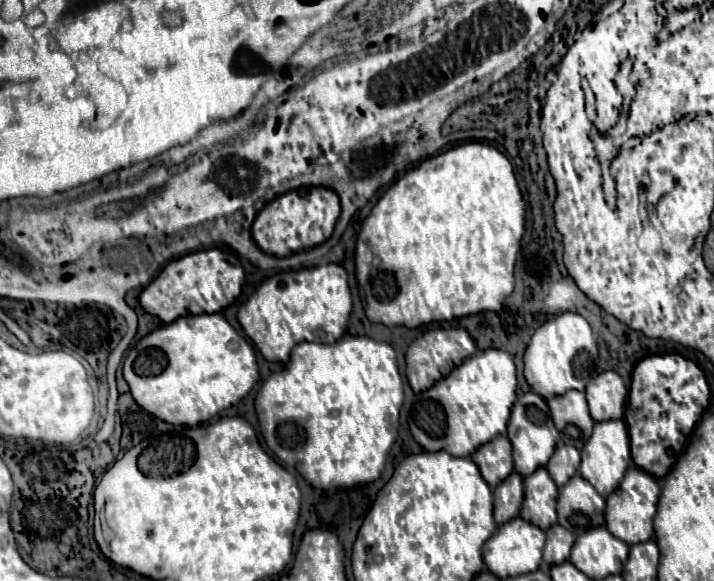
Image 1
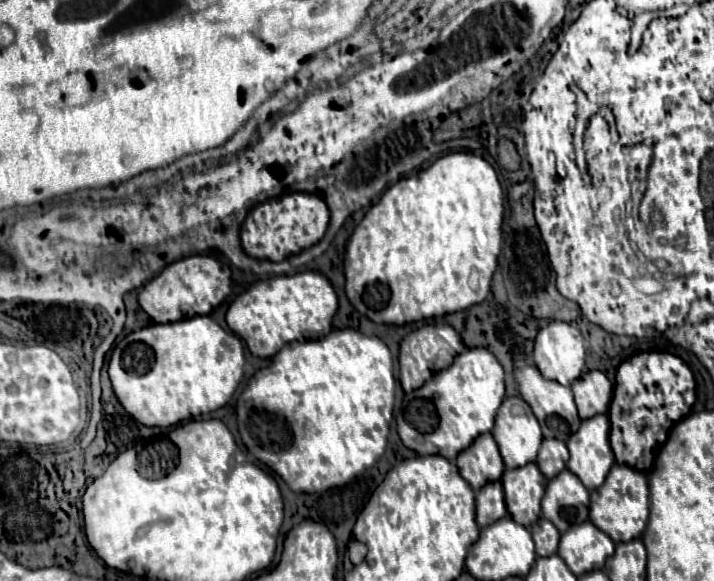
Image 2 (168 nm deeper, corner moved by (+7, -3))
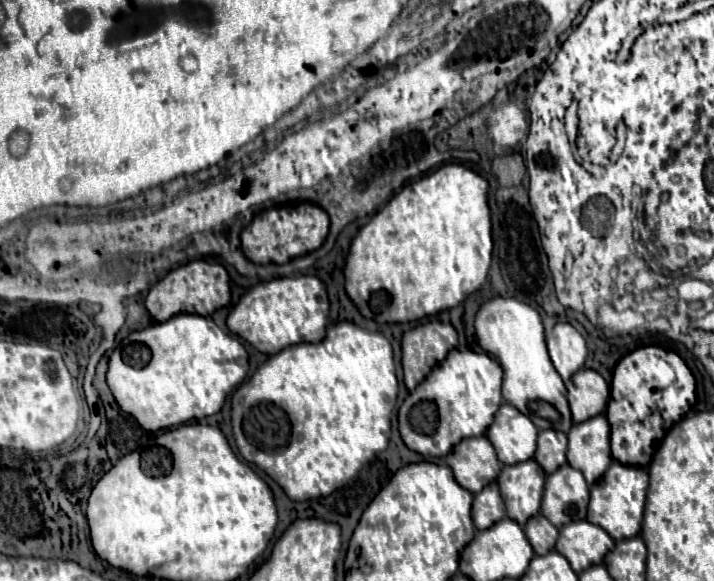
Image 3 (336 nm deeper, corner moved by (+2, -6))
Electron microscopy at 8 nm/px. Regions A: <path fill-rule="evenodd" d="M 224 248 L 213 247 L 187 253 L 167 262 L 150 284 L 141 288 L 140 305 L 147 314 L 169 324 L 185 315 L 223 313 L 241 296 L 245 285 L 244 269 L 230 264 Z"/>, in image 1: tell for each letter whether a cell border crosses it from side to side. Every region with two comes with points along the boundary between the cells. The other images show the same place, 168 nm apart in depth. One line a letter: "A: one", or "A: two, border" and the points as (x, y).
A: one

